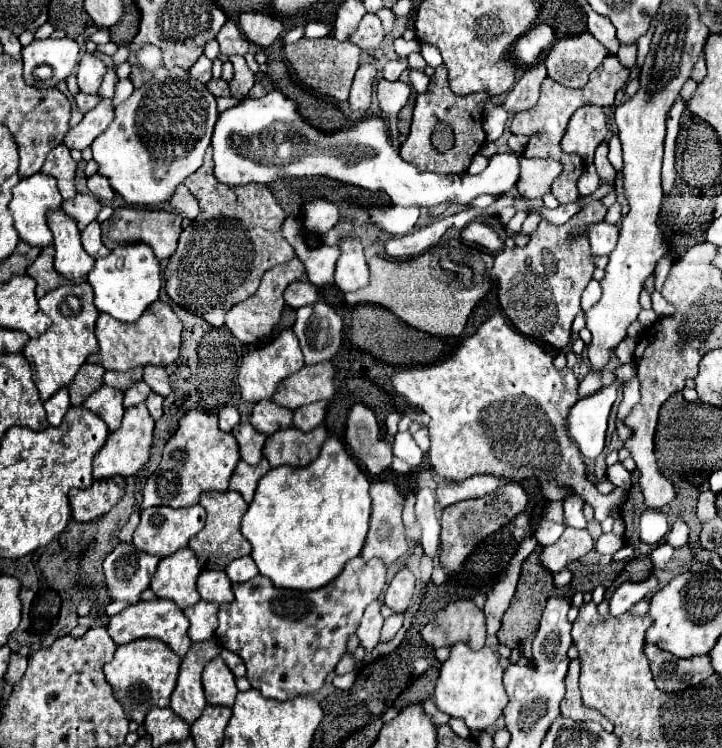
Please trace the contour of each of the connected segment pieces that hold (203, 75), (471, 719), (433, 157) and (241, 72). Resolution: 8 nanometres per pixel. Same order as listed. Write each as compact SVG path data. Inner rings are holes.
M199 56L199 60L193 64L191 72L189 72L195 80L199 80L201 84L207 84L213 76L211 76L211 60L205 56Z
M459 642L451 646L449 658L441 666L441 674L435 686L435 706L449 714L451 718L461 718L465 724L475 730L485 730L495 720L501 716L505 704L507 704L507 692L501 682L503 676L503 666L499 662L499 656L491 648L481 648L481 650L471 650L467 644Z
M439 66L435 70L435 76L429 82L429 90L425 94L417 96L415 102L415 110L413 110L413 124L411 124L411 132L405 140L405 144L401 146L399 154L403 160L415 164L417 168L427 168L429 172L437 172L437 174L463 174L473 156L479 152L479 148L485 142L485 132L483 132L483 122L473 120L471 112L479 112L479 102L485 100L489 96L483 94L469 94L469 96L457 96L451 92L451 88L447 88L447 68ZM443 122L447 124L453 134L455 134L455 144L451 150L447 152L437 152L433 142L431 142L431 134L433 128Z
M231 56L229 60L231 60L233 66L235 66L235 78L229 82L229 86L231 86L231 96L235 96L235 98L247 98L249 90L251 90L253 84L255 84L255 74L249 72L249 68L247 68L243 56Z

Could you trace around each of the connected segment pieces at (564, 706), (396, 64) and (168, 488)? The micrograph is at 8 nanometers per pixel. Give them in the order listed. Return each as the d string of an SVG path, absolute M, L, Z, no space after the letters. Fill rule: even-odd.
M571 660L569 662L569 670L565 676L565 686L567 686L567 694L561 702L561 716L577 720L577 722L585 722L585 720L595 720L603 726L605 732L613 732L613 724L603 718L599 712L593 712L591 708L583 706L581 702L581 692L579 692L579 660Z
M391 60L383 68L383 78L385 80L399 80L399 76L405 68L407 68L407 60Z
M191 410L179 420L179 430L165 444L159 470L147 480L143 488L141 508L147 506L187 508L195 506L199 502L199 496L207 490L227 492L229 480L239 460L241 460L239 444L231 434L219 428L217 416Z

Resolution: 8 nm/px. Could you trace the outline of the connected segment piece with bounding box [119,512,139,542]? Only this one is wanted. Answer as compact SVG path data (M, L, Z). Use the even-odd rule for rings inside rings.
M133 512L133 514L131 514L131 518L129 518L129 522L121 528L119 540L121 540L121 542L131 542L131 538L133 538L133 532L135 532L137 524L139 524L139 512Z

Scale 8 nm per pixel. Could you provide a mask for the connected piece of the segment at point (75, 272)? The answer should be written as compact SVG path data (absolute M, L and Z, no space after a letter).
M55 210L47 214L47 224L53 232L55 270L67 280L85 278L93 270L95 258L83 250L75 220L67 218L63 210Z

